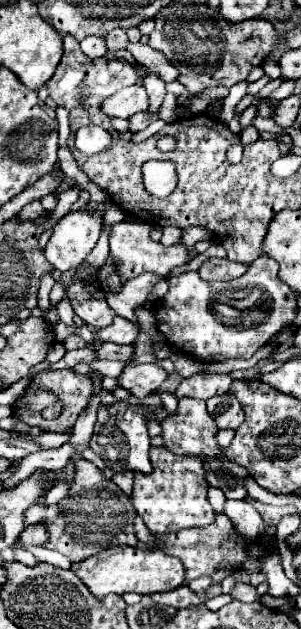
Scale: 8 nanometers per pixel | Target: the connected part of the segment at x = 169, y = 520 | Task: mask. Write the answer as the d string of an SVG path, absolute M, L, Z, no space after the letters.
M158 446L150 448L150 462L154 466L154 472L140 476L140 480L134 480L132 492L132 504L142 516L148 530L152 534L168 534L182 528L202 528L212 524L216 512L206 498L208 484L204 480L204 468L200 460L192 460L188 456L172 456L172 452L168 452L164 446Z

